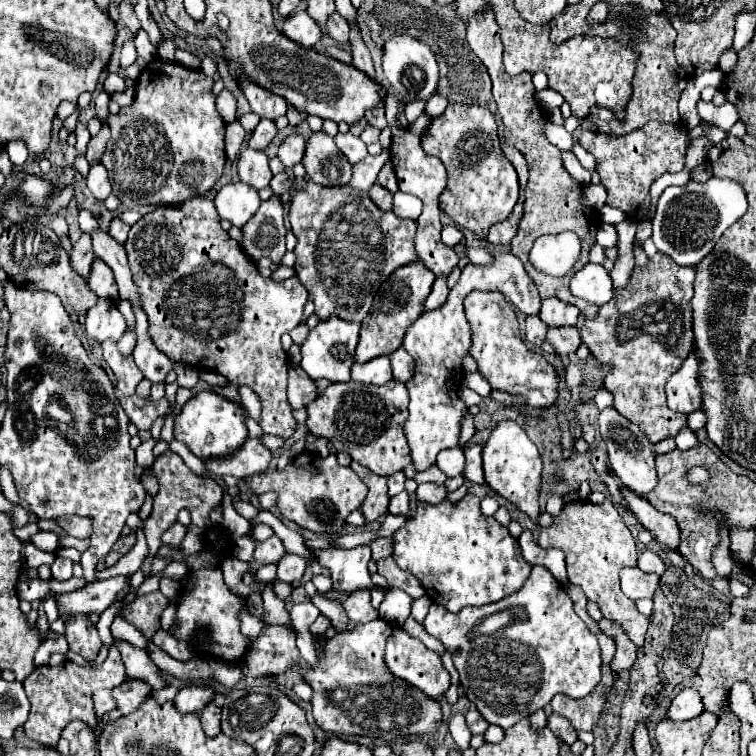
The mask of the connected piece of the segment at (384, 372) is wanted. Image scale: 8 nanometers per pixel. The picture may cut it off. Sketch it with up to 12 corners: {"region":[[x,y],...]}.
{"region":[[390,357],[352,365],[358,383],[386,385],[392,381]]}

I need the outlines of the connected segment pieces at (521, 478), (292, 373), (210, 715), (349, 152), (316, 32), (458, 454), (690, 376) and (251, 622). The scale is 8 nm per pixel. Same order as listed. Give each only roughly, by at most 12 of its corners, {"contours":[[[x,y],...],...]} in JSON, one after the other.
{"contours":[[[514,421],[484,443],[488,485],[538,517],[542,459]],[[292,365],[288,371],[288,401],[292,409],[318,397],[316,381]],[[210,701],[200,713],[204,733],[220,733],[220,707]],[[352,133],[334,137],[338,149],[352,165],[362,161],[366,143]],[[306,11],[284,21],[282,33],[302,47],[314,47],[320,25]],[[444,449],[436,465],[448,478],[464,473],[464,451]],[[692,349],[668,379],[668,407],[692,413],[702,407],[702,359]],[[242,611],[242,633],[258,637],[264,621]]]}

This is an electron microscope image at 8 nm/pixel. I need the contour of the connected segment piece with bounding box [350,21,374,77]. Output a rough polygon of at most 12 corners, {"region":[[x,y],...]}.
{"region":[[358,21],[350,23],[354,67],[374,77],[374,63]]}

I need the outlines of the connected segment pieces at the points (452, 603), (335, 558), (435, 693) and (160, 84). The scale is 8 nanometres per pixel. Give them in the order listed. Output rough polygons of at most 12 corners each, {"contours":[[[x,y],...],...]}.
{"contours":[[[480,497],[416,503],[394,561],[458,613],[532,565]],[[372,543],[312,549],[334,589],[372,589]],[[396,627],[388,637],[392,675],[440,699],[450,687],[442,657]],[[154,59],[108,117],[126,209],[204,195],[226,165],[214,79]]]}

